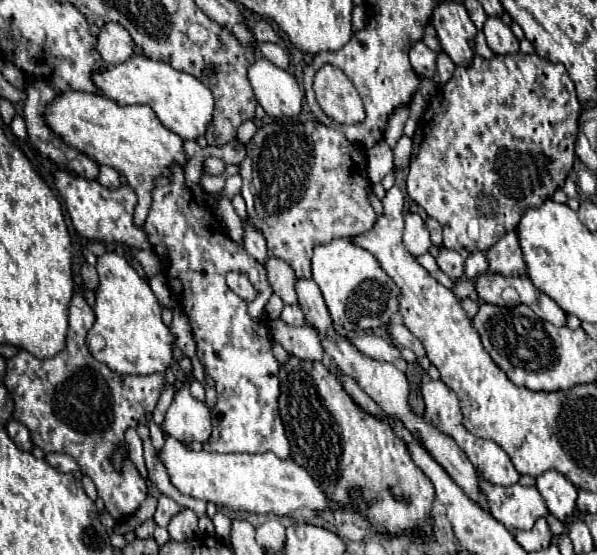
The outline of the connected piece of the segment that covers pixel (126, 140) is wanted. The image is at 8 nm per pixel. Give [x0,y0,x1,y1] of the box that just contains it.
[43,89,185,227]

